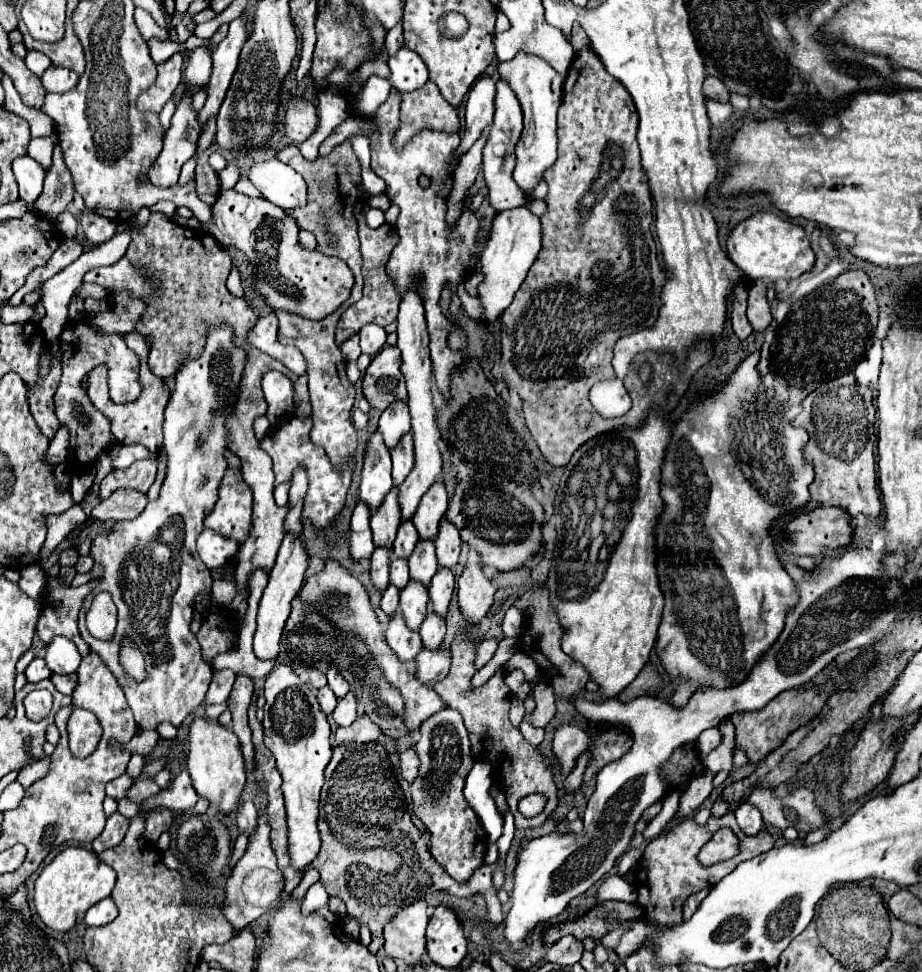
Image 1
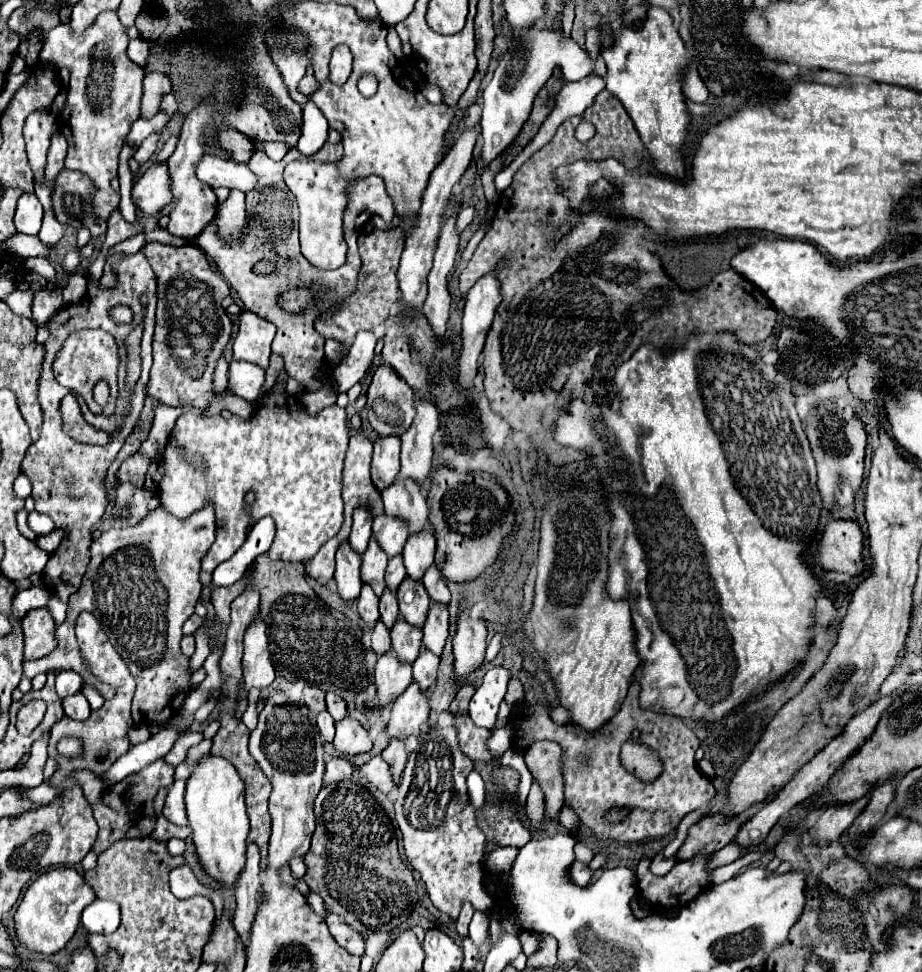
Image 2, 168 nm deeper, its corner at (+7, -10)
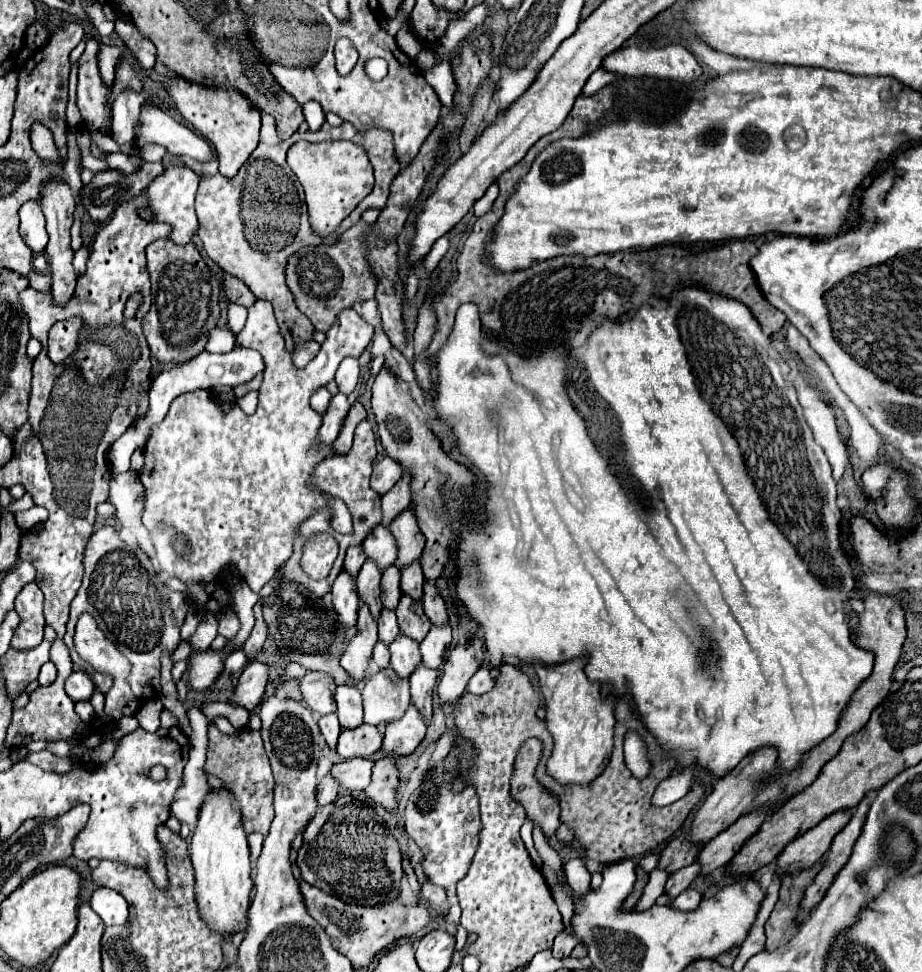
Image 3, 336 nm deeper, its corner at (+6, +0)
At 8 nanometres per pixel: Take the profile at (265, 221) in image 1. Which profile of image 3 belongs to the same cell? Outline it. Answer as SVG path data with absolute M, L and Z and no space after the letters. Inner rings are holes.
M148 70L150 78L154 82L162 82L172 100L176 102L178 112L196 128L202 132L202 136L212 142L214 150L218 152L218 164L220 174L226 178L234 178L242 166L242 162L254 152L258 146L258 132L260 132L260 112L248 104L248 100L242 94L236 92L224 92L224 90L212 90L204 88L200 84L192 84L184 78L178 78L174 84L168 84L164 78L160 78L154 70Z

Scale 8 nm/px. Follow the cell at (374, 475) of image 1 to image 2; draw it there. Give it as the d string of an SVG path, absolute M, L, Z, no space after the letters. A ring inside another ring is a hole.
M359 508L355 510L353 514L353 530L351 530L351 536L349 536L349 544L351 548L361 556L365 550L367 550L367 544L369 544L369 538L371 538L371 512L365 510L365 508Z

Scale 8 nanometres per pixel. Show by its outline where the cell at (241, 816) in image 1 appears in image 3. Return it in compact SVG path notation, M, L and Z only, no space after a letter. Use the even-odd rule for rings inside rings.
M250 834L248 836L248 844L250 844L250 860L252 860L252 870L256 868L256 860L262 852L262 842L264 842L264 836L262 834Z

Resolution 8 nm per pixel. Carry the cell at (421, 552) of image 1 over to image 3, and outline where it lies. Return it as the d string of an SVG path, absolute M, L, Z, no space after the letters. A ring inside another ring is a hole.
M402 596L398 606L396 606L396 616L398 616L398 626L400 632L414 638L414 640L422 640L428 630L432 628L432 622L428 622L424 610L422 610L422 602L412 600L410 596Z

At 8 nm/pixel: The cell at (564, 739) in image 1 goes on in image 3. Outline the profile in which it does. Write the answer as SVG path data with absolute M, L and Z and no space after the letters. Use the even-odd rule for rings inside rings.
M530 738L524 742L512 778L512 796L526 808L528 818L534 824L540 824L546 836L552 836L560 826L560 802L556 794L546 790L536 780L536 766L542 758L542 742Z

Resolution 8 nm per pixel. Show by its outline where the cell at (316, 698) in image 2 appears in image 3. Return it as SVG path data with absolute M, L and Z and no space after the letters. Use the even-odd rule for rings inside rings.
M308 672L300 682L300 692L308 706L318 714L330 714L336 710L334 680L324 672Z

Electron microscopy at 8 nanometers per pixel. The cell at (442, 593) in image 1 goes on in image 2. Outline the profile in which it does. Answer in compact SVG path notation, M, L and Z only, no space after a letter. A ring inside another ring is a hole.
M431 606L427 622L423 626L423 646L433 652L435 656L441 656L445 648L445 640L449 636L449 614L445 606Z

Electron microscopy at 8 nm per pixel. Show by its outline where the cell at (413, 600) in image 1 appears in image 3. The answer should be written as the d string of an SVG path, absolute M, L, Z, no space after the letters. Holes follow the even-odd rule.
M406 634L396 636L396 640L390 644L390 654L390 666L396 670L398 676L410 676L420 662L418 642L408 638Z

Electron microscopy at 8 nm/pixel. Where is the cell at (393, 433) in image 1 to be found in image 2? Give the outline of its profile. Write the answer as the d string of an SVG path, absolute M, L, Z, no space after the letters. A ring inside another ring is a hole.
M397 436L379 438L375 442L373 460L371 460L371 480L381 490L391 484L391 480L399 474L399 446L401 440Z

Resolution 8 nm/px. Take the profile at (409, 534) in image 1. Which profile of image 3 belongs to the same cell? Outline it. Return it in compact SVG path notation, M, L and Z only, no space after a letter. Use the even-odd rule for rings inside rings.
M388 566L384 572L382 572L382 602L384 602L384 608L396 608L400 596L402 596L402 590L400 590L400 568L398 566Z

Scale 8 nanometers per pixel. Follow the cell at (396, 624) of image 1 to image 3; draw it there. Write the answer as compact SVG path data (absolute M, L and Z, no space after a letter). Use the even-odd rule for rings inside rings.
M382 668L370 676L362 688L364 722L378 726L404 714L410 702L408 678L400 678L392 668Z

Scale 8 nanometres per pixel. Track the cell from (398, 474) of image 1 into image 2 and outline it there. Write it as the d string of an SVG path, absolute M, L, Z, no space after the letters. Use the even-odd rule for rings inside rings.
M395 480L395 484L385 488L381 496L387 516L405 520L409 534L417 534L425 528L429 506L421 494L419 484L415 484L413 480Z

